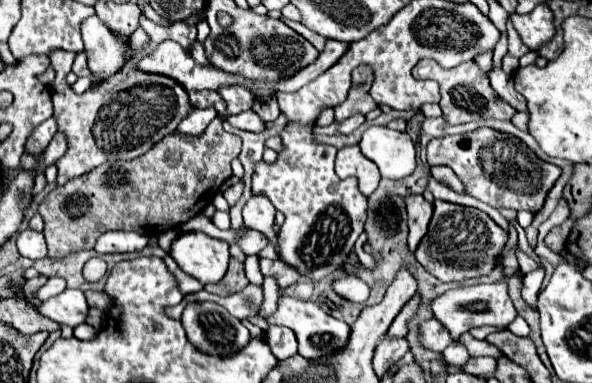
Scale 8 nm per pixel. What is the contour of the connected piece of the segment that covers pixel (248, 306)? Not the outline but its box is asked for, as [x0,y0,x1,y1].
[165,285,263,319]

